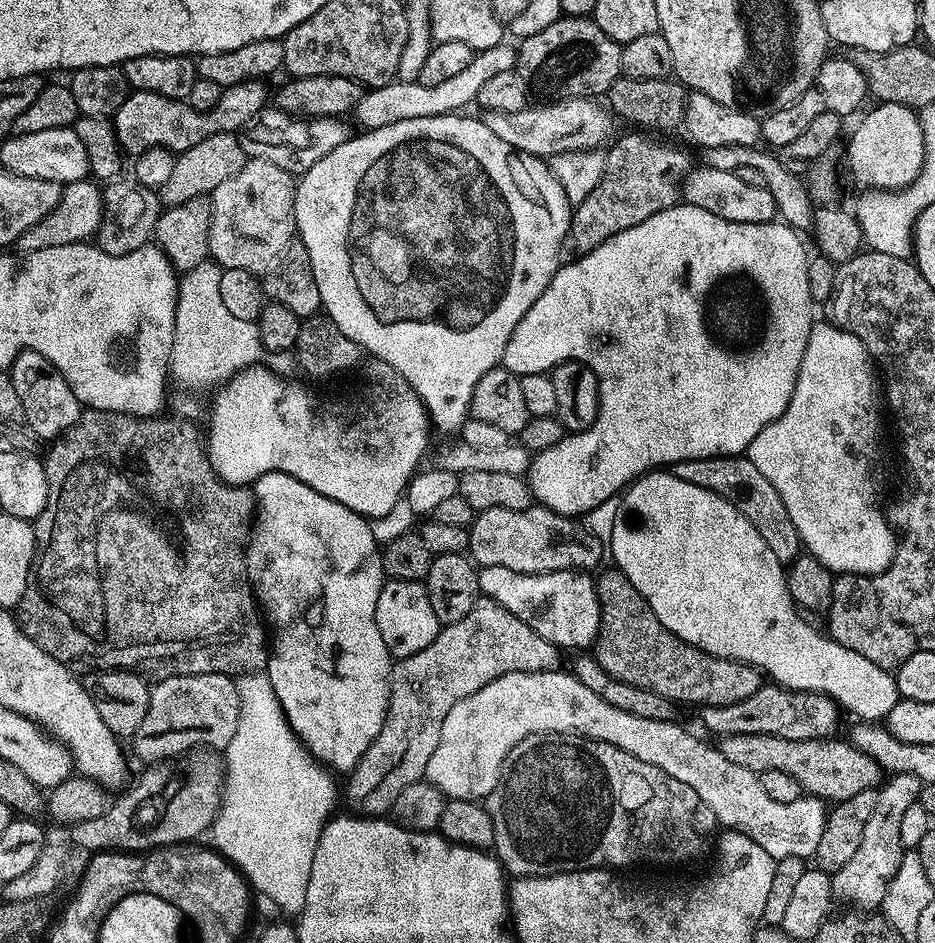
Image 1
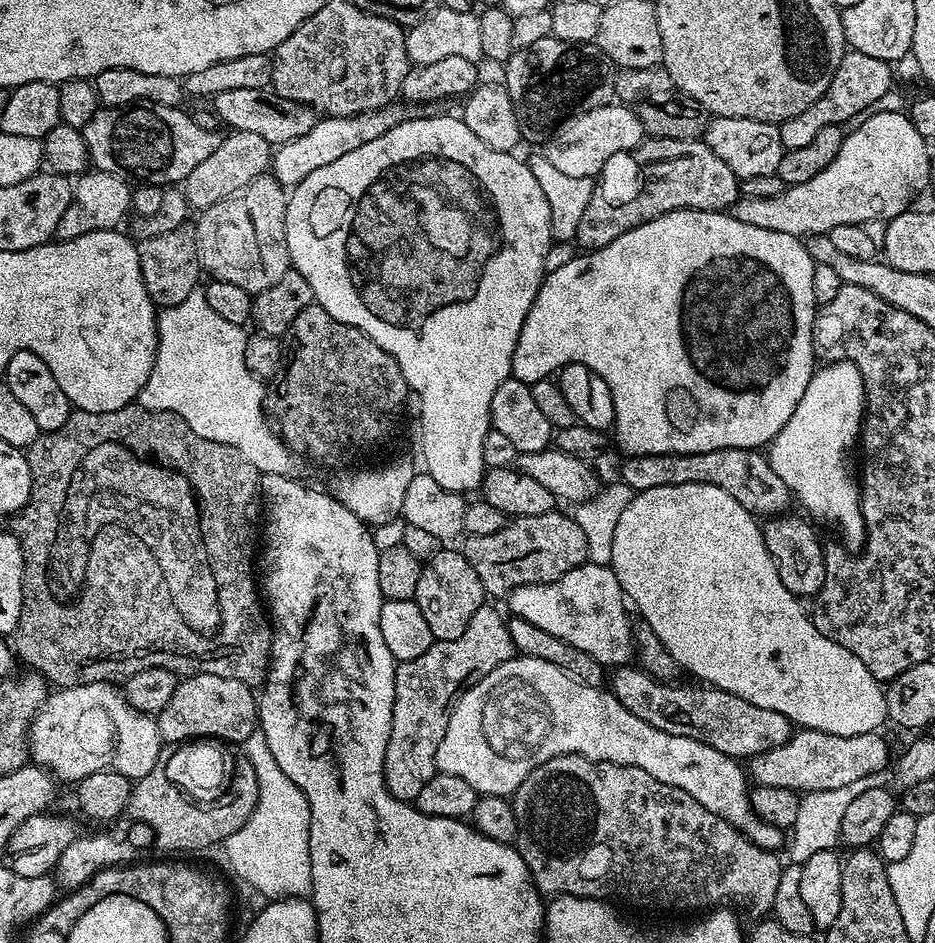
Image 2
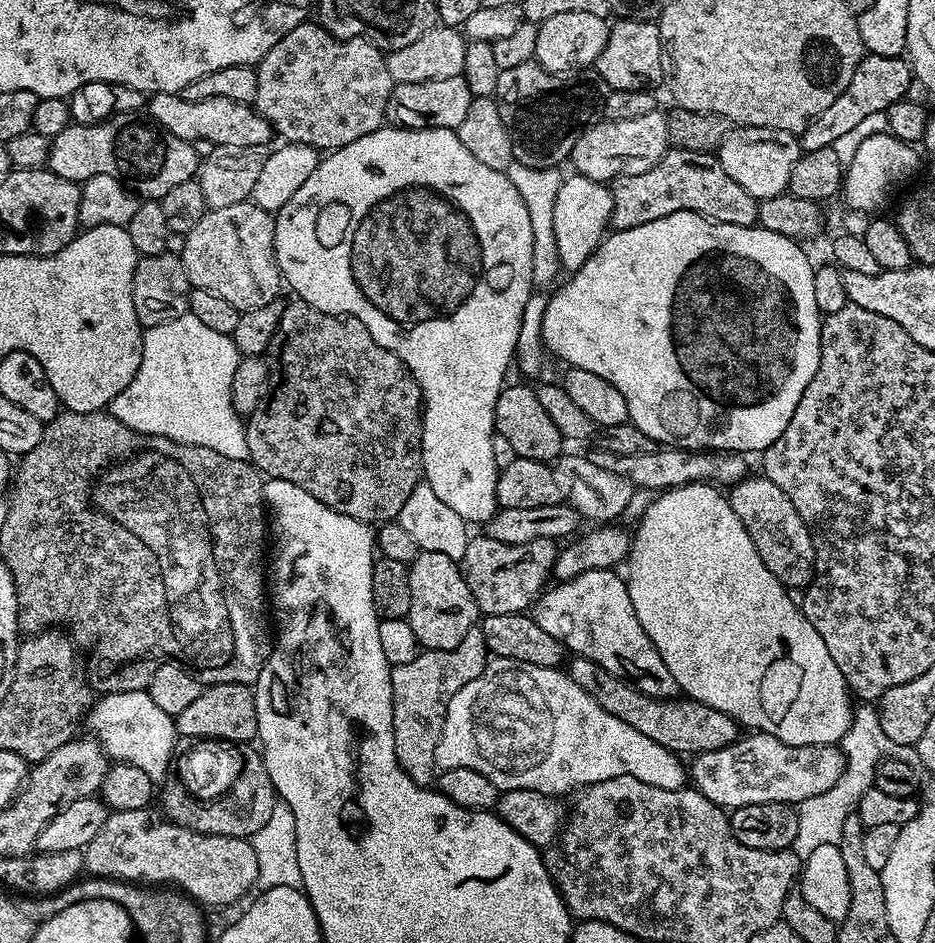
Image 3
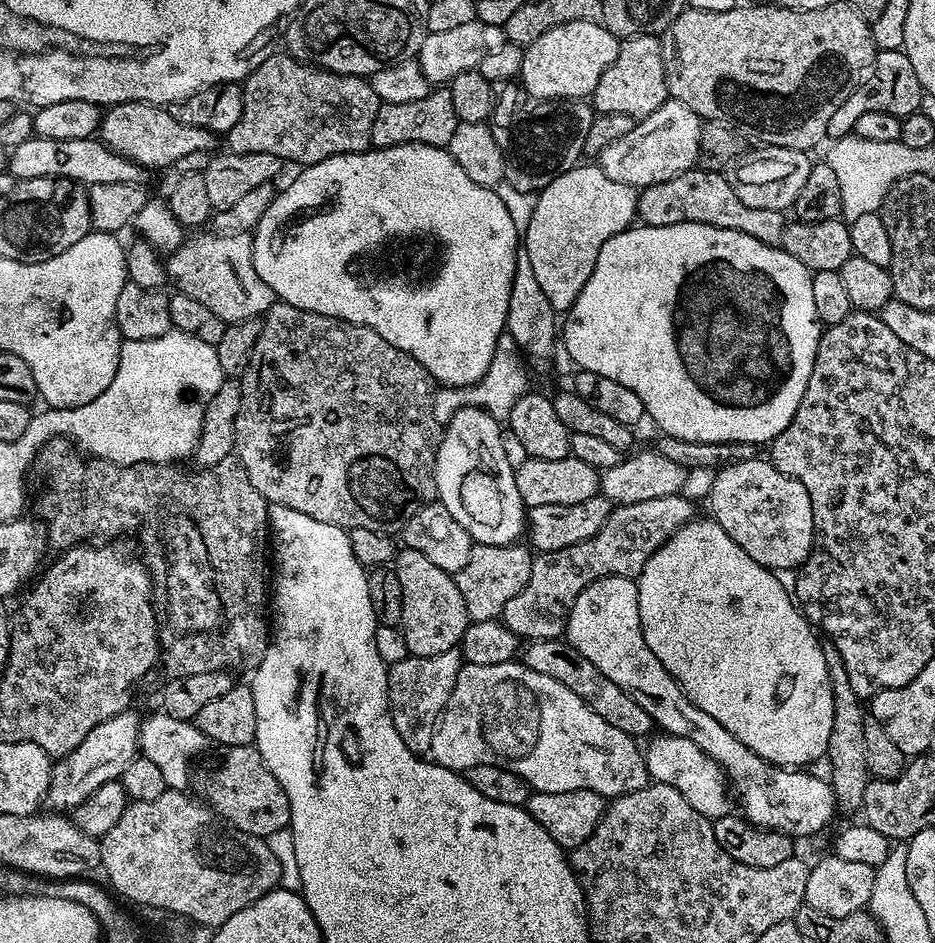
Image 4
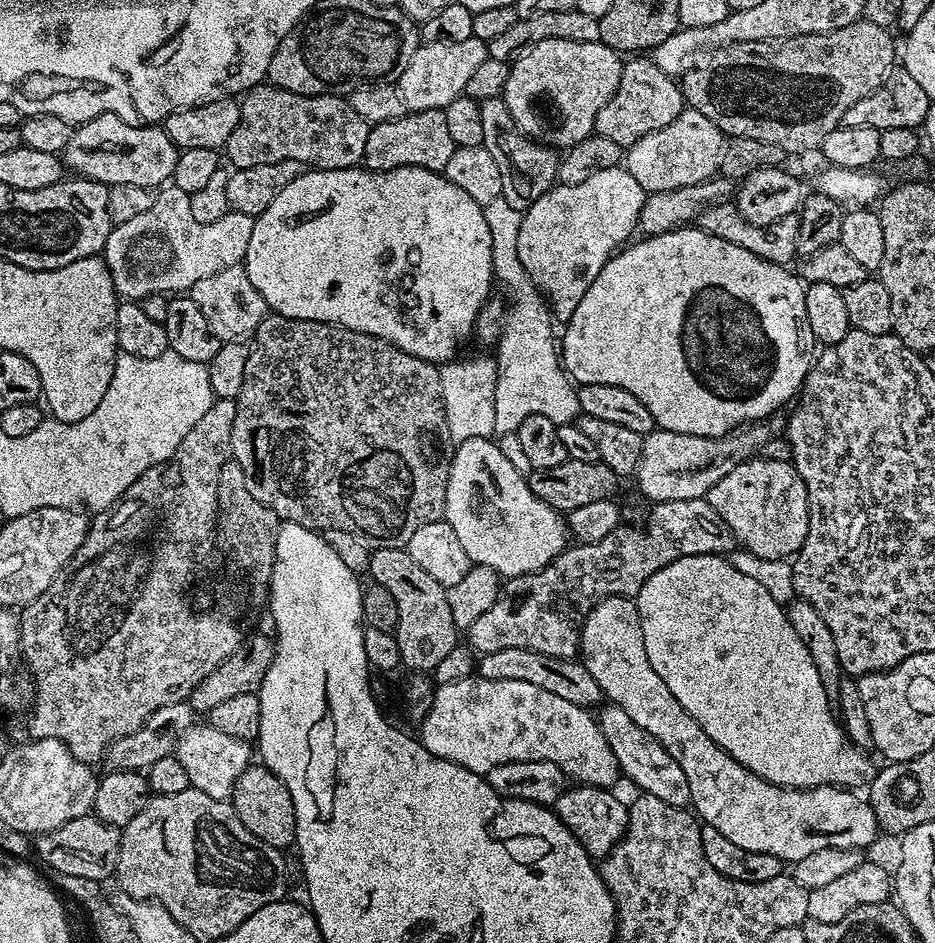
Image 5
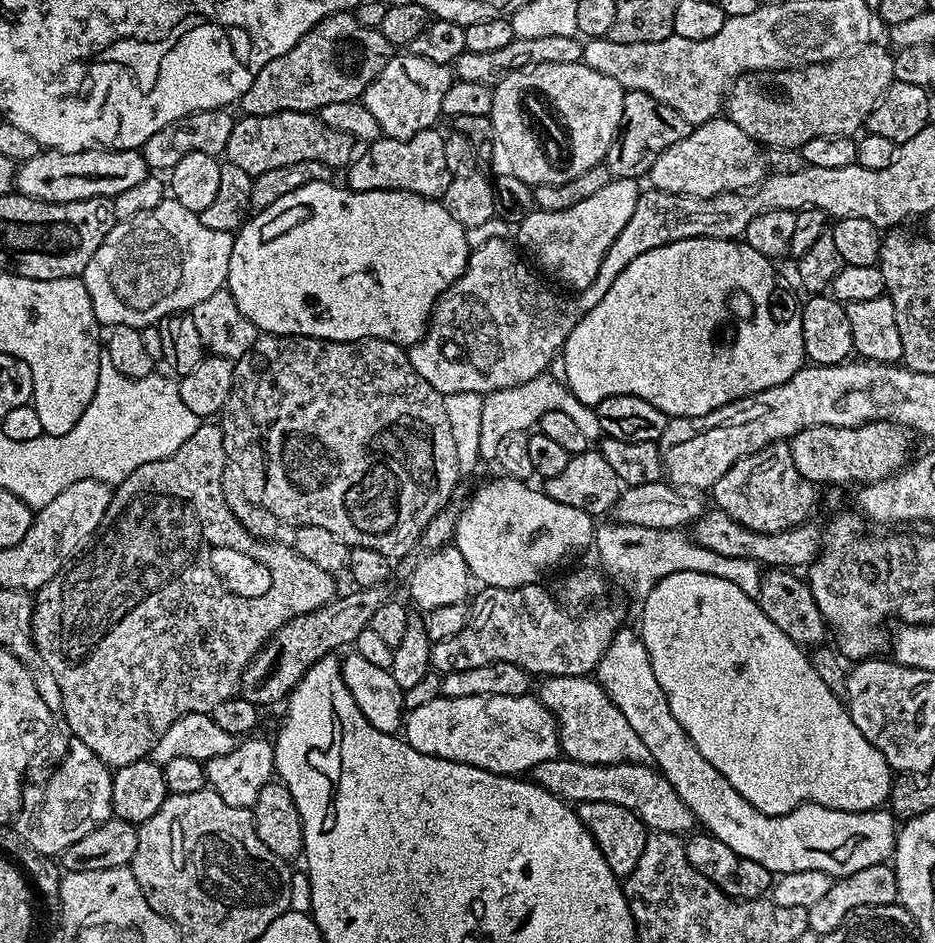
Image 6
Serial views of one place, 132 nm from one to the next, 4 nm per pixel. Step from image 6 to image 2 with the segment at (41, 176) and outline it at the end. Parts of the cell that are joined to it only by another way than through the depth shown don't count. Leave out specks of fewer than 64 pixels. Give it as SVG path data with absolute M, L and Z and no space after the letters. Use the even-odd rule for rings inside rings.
M268 88L258 90L226 90L214 98L214 113L221 125L229 124L229 129L237 132L258 134L258 138L266 138L266 142L279 146L294 138L302 138L302 134L316 125L318 112L315 107L298 100L287 100L276 95Z

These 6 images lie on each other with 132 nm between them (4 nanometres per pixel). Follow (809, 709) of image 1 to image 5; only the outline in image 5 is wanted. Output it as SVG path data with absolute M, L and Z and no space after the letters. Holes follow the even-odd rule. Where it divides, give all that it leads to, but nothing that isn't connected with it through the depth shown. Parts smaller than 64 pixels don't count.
M494 650L479 657L478 674L494 682L513 680L542 686L542 690L550 690L550 694L558 694L558 698L566 698L566 702L574 702L574 706L579 708L595 709L602 700L598 682L594 682L594 674L590 674L584 663L576 658L550 658L550 654L538 654L534 650Z

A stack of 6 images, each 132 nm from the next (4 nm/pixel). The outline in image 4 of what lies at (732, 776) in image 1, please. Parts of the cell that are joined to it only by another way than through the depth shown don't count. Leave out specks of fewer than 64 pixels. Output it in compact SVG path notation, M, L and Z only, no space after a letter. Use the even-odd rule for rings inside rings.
M513 659L494 666L465 663L461 667L458 682L454 682L454 690L432 735L430 756L435 763L457 770L467 770L470 766L502 766L521 776L529 789L537 792L562 794L570 790L594 790L599 796L615 798L642 790L650 783L641 745L636 744L639 743L633 737L622 734L622 730L610 726L606 718L594 714L574 690Z

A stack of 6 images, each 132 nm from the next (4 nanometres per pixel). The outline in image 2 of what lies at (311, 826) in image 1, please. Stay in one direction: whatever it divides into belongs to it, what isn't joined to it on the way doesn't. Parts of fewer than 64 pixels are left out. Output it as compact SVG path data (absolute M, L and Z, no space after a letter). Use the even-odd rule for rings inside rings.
M262 734L243 741L243 755L258 774L258 802L242 830L230 834L222 848L231 852L239 875L269 898L304 898L311 893L310 806L306 794L282 774Z

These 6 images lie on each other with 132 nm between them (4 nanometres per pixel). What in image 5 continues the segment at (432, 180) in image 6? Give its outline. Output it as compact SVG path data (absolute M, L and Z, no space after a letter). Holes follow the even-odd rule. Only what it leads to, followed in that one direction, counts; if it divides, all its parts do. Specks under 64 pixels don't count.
M443 108L408 112L396 120L369 127L362 164L371 172L389 172L402 166L418 166L431 172L443 173L455 149L456 143L447 130Z

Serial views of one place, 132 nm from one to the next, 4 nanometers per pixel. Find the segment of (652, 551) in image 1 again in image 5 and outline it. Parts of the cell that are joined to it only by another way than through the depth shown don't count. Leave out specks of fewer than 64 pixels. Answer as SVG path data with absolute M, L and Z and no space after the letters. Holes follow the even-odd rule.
M710 554L678 558L670 566L650 574L634 599L650 666L666 682L670 694L682 702L682 710L730 758L766 782L783 788L831 785L856 790L859 784L869 783L874 768L868 764L852 764L857 753L844 735L828 692L822 686L822 678L818 678L818 666L814 666L810 650L802 646L802 638L790 626L785 605L774 602L754 578L746 578L742 570L734 570L731 559Z

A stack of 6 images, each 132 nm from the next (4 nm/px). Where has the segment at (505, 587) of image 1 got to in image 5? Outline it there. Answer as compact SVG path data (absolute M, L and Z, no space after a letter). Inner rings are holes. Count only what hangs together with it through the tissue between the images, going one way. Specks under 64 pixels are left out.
M607 596L590 610L580 635L579 659L594 674L594 682L598 682L601 693L611 703L617 704L646 734L654 734L670 750L670 758L682 766L682 774L686 774L686 782L690 782L691 807L695 815L704 824L714 826L722 838L730 838L734 846L742 846L742 850L758 850L762 854L774 854L774 858L785 862L795 862L818 850L827 848L854 848L868 850L881 835L878 818L874 818L874 810L863 795L847 788L837 788L828 785L822 788L783 788L777 784L766 782L758 774L746 770L730 754L726 754L682 710L682 702L670 694L666 682L658 678L654 666L650 666L650 658L646 658L646 642L642 642L642 622L636 609L635 599L627 596Z

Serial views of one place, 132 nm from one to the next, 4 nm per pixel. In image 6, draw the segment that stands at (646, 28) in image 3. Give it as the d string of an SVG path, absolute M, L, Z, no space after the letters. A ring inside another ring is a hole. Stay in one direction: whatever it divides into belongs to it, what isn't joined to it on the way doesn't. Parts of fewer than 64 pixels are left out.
M625 91L620 135L606 161L610 174L617 180L639 181L647 177L660 155L670 146L682 142L682 138L689 136L692 130L693 125L688 124L674 106L666 106L666 102L660 102L645 92Z

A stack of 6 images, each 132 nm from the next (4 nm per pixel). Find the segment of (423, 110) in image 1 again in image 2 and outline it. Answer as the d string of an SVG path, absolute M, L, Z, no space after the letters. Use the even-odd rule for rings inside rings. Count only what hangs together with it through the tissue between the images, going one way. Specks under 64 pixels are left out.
M393 102L385 108L373 108L367 112L358 112L355 116L324 116L317 119L307 134L302 138L294 138L290 142L279 145L273 151L270 161L271 175L286 190L291 190L306 178L306 174L314 174L314 170L322 170L322 166L330 166L342 154L350 154L350 150L358 150L358 146L366 146L366 142L374 142L374 138L382 138L386 130L398 126L407 120L416 120L422 115L421 105L411 102Z

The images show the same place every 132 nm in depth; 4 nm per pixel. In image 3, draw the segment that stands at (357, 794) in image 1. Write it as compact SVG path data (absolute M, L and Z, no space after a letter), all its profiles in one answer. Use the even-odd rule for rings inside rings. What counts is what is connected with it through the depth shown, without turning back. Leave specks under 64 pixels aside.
M474 627L470 630L470 634L466 634L466 638L462 638L462 642L454 650L438 650L437 652L424 650L418 658L414 658L414 662L406 662L406 666L395 666L391 669L394 750L398 754L398 762L402 770L406 770L406 774L410 774L410 778L416 784L428 786L435 781L438 775L436 747L438 738L442 738L442 726L446 718L446 710L450 706L450 698L454 698L454 694L458 694L458 690L466 686L466 682L478 678L478 674L482 674L482 670L488 665L489 659L490 653L486 638L483 637L479 627Z

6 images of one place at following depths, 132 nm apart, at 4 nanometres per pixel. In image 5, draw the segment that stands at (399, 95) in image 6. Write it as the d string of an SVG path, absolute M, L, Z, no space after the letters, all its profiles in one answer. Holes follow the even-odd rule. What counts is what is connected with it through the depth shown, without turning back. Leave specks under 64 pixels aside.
M476 36L466 38L466 42L421 43L414 58L406 62L406 70L398 78L398 91L408 112L421 112L445 108L454 98L464 95L466 81L474 74L474 69L488 59L488 46Z

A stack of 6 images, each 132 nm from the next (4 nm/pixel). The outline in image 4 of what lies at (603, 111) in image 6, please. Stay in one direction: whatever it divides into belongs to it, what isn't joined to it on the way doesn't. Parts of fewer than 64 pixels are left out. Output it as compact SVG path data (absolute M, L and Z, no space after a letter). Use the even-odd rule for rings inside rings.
M566 22L562 26L554 26L546 30L546 34L542 34L534 43L524 48L519 83L524 83L525 90L533 96L531 99L536 102L572 102L577 98L591 97L606 66L610 66L610 62L618 58L620 45L621 41L618 37L610 34L610 30L606 30L603 23Z

